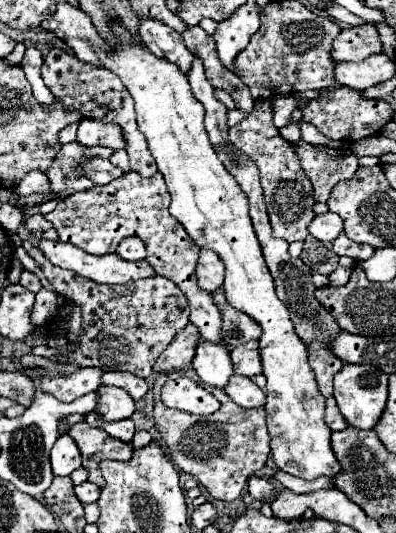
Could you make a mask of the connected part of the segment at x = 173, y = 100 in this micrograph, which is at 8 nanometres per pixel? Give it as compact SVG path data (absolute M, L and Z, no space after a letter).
M112 22L112 30L118 40L118 44L112 48L112 54L102 50L96 50L96 54L100 56L102 66L112 70L122 80L136 102L138 128L146 136L150 152L172 196L170 214L186 228L188 236L200 248L212 248L220 256L220 260L226 264L226 280L222 284L226 300L234 308L252 316L262 328L258 350L262 358L262 370L268 380L266 422L270 432L272 460L286 474L298 476L302 480L326 476L334 486L334 480L340 474L340 462L336 460L330 446L332 430L324 422L326 398L320 394L314 380L306 346L294 332L290 314L274 292L274 280L264 264L264 256L248 216L248 200L208 140L202 122L204 108L192 96L188 78L178 70L176 64L152 56L148 48L136 44L130 32L118 22Z

